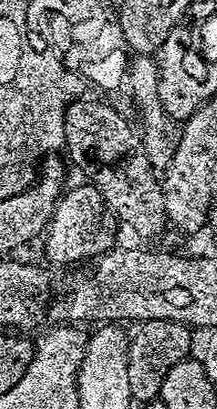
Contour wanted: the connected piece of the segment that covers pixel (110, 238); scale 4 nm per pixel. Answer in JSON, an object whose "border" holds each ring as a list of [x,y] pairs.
{"border":[[[82,184],[66,191],[59,199],[51,222],[45,231],[47,238],[47,258],[59,266],[78,267],[100,258],[116,245],[115,226],[117,219],[101,196],[101,192],[92,184]]]}

